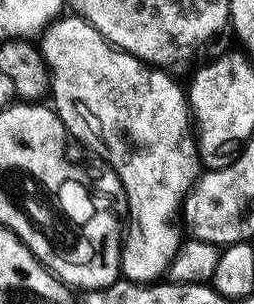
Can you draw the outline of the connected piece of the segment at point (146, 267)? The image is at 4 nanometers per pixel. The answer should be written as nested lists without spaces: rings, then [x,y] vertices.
[[[60,16],[43,31],[38,39],[37,45],[39,53],[43,55],[43,62],[47,65],[51,75],[51,84],[49,87],[50,97],[55,97],[53,101],[53,109],[58,114],[59,119],[63,122],[63,127],[67,129],[68,135],[72,139],[75,138],[79,142],[84,142],[97,157],[103,158],[107,154],[107,162],[115,169],[115,174],[119,177],[119,182],[123,185],[123,194],[127,197],[127,210],[131,213],[131,218],[135,221],[135,226],[139,230],[135,230],[132,234],[124,233],[121,238],[121,249],[119,252],[119,264],[121,274],[126,281],[141,282],[144,284],[154,283],[156,280],[162,279],[166,275],[167,268],[173,256],[179,251],[179,243],[181,235],[179,235],[180,227],[177,225],[177,215],[180,213],[183,205],[183,200],[188,192],[195,187],[195,181],[199,179],[201,173],[201,163],[199,160],[199,147],[197,145],[196,135],[193,133],[193,119],[189,113],[187,105],[187,95],[184,87],[178,86],[173,79],[170,78],[166,69],[158,66],[148,66],[140,58],[134,58],[131,54],[126,54],[125,51],[119,50],[109,40],[105,40],[105,36],[101,36],[101,32],[97,32],[97,28],[93,28],[93,24],[89,24],[78,16]]]

